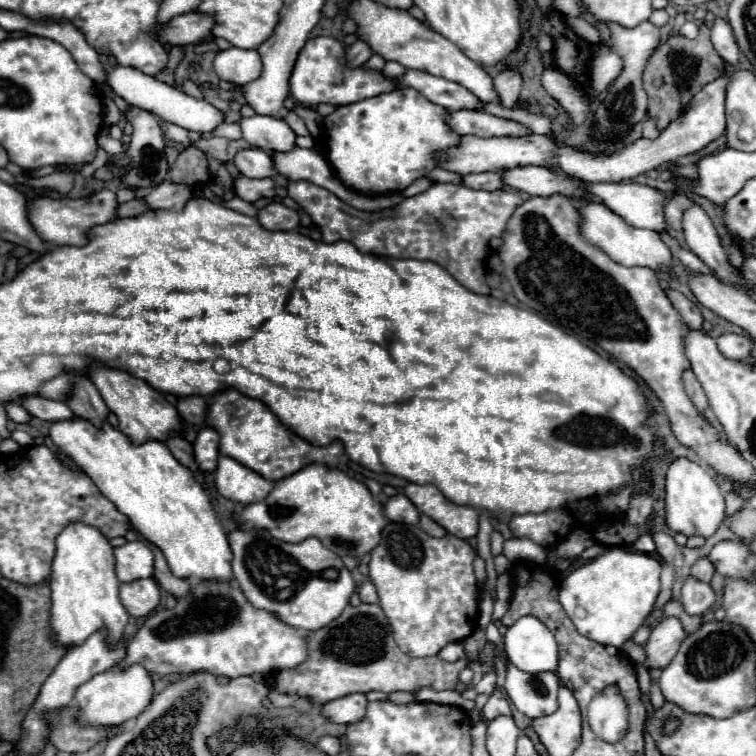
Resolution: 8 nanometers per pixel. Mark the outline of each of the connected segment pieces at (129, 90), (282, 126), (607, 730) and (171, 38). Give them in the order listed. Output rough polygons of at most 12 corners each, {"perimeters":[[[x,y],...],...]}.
{"perimeters":[[[136,68],[106,70],[130,106],[194,132],[222,112]],[[254,114],[240,118],[246,142],[266,152],[296,146],[284,120]],[[618,686],[588,706],[588,724],[604,742],[628,732],[628,704]],[[188,12],[158,28],[164,42],[198,44],[212,34],[212,14]]]}

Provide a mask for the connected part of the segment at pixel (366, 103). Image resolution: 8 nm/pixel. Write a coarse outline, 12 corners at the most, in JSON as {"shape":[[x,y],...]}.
{"shape":[[414,88],[322,120],[328,164],[360,194],[406,190],[458,144]]}

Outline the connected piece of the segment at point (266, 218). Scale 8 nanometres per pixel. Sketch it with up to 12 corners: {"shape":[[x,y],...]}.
{"shape":[[280,202],[262,208],[266,230],[296,230],[298,212]]}

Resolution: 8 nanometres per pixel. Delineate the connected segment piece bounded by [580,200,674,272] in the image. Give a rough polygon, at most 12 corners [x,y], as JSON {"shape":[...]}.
{"shape":[[602,202],[580,208],[584,238],[622,266],[668,272],[658,232],[632,228]]}

